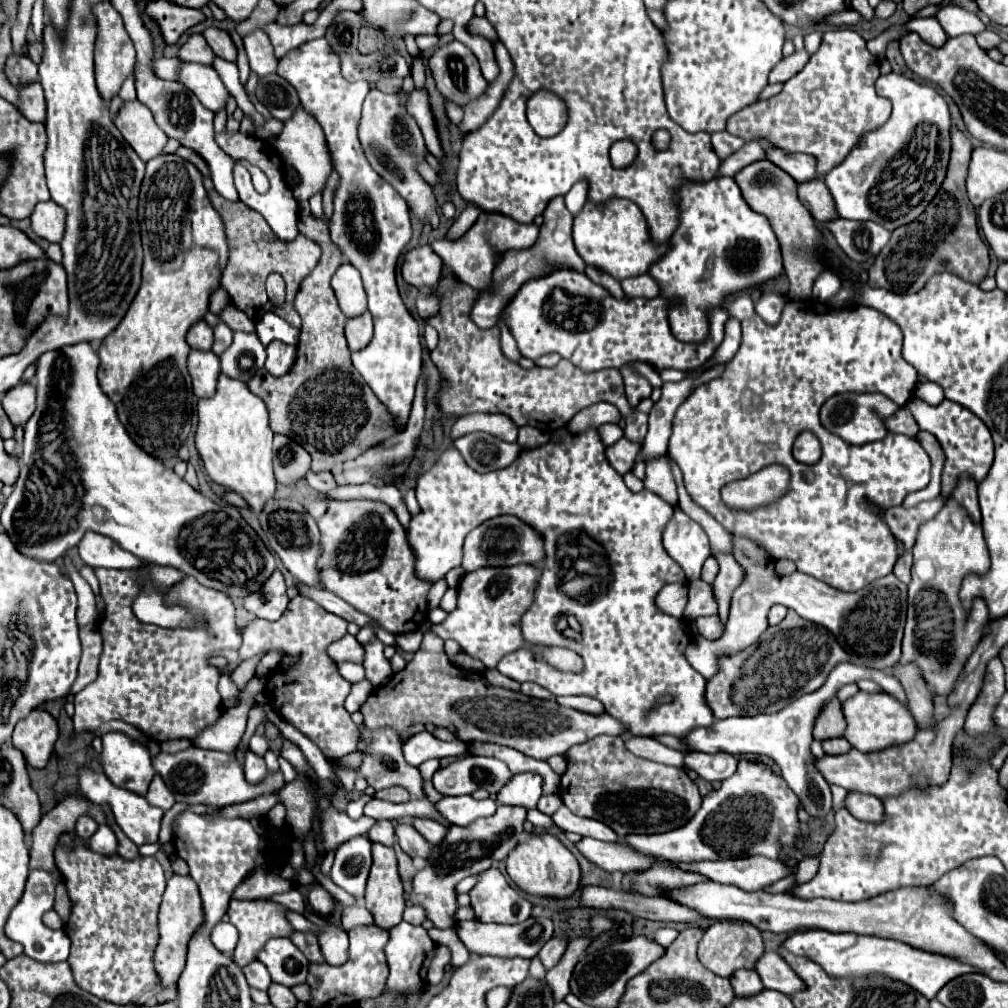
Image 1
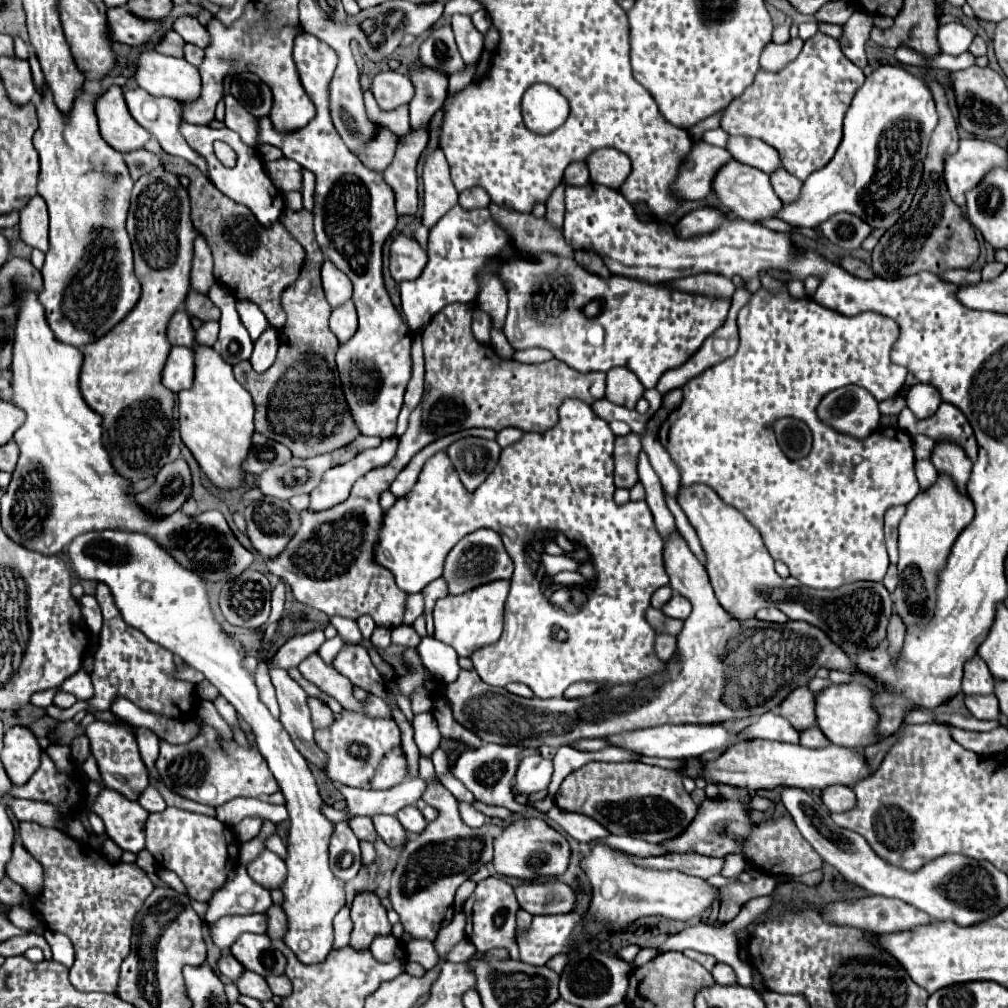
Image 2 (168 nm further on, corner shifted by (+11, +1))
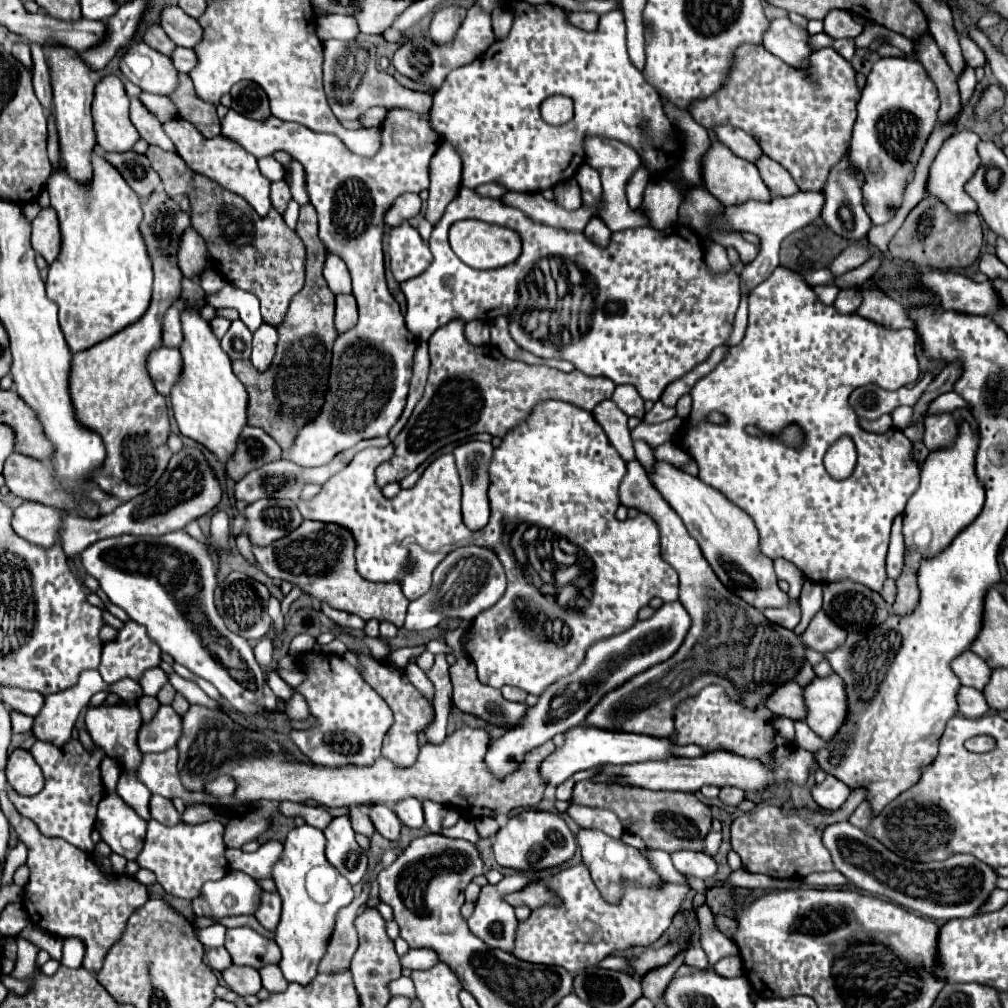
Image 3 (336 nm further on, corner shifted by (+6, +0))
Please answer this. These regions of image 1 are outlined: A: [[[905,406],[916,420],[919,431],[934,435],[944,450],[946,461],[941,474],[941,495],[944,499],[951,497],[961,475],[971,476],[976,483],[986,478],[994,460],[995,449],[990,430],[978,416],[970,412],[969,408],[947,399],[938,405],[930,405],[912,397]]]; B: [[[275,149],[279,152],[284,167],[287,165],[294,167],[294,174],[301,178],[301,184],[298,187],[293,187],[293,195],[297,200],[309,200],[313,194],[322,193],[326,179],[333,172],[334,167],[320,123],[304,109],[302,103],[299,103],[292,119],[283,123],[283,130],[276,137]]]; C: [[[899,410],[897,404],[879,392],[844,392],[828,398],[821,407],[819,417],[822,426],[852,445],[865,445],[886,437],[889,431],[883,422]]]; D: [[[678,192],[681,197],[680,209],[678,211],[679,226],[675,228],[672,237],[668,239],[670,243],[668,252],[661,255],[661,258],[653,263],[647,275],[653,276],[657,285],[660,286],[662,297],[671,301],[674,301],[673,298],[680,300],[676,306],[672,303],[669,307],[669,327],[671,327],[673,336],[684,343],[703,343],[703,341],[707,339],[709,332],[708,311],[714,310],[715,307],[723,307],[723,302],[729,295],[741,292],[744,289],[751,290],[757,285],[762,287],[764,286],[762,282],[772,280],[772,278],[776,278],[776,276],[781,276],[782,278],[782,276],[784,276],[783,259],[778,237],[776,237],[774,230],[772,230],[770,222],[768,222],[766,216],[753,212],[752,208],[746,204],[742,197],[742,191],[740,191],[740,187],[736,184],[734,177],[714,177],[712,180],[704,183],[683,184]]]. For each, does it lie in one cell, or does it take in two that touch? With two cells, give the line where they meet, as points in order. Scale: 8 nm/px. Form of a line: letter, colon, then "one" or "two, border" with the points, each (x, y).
A: one
B: one
C: one
D: one

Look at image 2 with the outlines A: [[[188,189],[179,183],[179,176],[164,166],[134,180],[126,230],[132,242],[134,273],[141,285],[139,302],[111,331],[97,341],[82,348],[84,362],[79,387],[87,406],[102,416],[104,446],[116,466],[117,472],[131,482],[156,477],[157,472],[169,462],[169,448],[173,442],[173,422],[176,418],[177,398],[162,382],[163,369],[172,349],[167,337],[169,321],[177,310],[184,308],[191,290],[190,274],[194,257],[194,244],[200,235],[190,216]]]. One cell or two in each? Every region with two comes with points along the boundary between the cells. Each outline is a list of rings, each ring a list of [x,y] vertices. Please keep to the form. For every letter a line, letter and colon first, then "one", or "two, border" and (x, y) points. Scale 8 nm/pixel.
A: one

